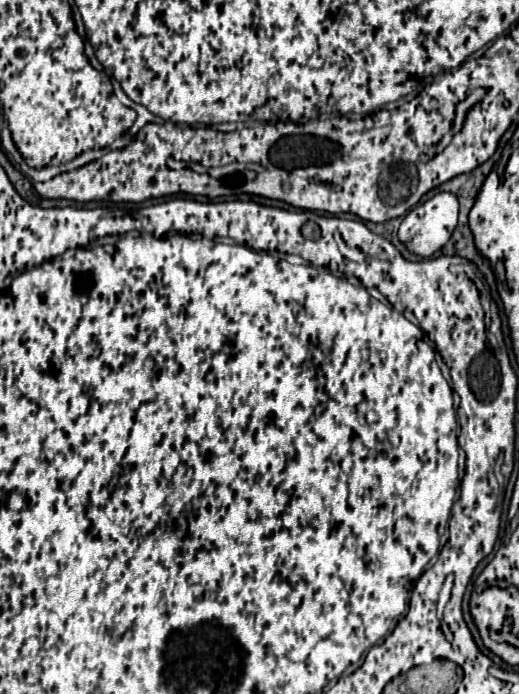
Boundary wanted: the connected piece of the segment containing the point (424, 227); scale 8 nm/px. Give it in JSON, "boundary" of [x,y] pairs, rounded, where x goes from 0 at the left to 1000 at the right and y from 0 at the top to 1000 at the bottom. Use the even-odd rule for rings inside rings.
{"boundary":[[[852,275],[852,278],[840,278],[832,287],[825,287],[821,293],[802,295],[790,303],[771,321],[767,344],[782,353],[786,362],[809,370],[830,370],[863,350],[879,321],[882,321],[882,287],[879,281]]]}

